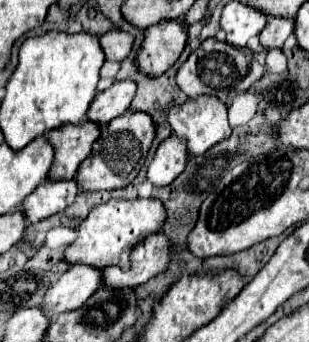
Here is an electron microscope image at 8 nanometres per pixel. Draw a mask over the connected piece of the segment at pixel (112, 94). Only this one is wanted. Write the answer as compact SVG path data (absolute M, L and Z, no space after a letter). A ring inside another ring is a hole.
M131 79L113 83L109 89L97 93L87 111L87 119L99 125L107 125L111 119L123 115L129 109L135 93L137 93L137 83Z

